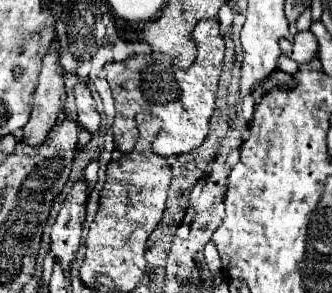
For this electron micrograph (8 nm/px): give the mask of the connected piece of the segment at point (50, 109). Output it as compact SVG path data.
M57 44L51 46L51 52L47 52L43 58L39 86L33 94L33 110L21 136L21 142L31 148L39 148L45 142L49 130L61 118L65 104L65 80L57 64L59 50Z

